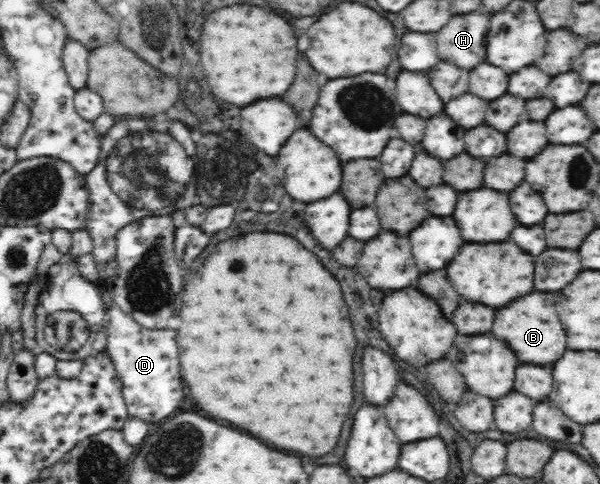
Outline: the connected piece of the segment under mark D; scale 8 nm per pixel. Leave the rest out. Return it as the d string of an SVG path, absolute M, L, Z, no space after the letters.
M111 303L100 323L105 328L105 352L121 380L121 391L128 404L128 417L137 418L149 426L172 417L183 401L183 381L179 371L179 347L175 341L177 331L173 329L146 328L128 317L121 308Z

